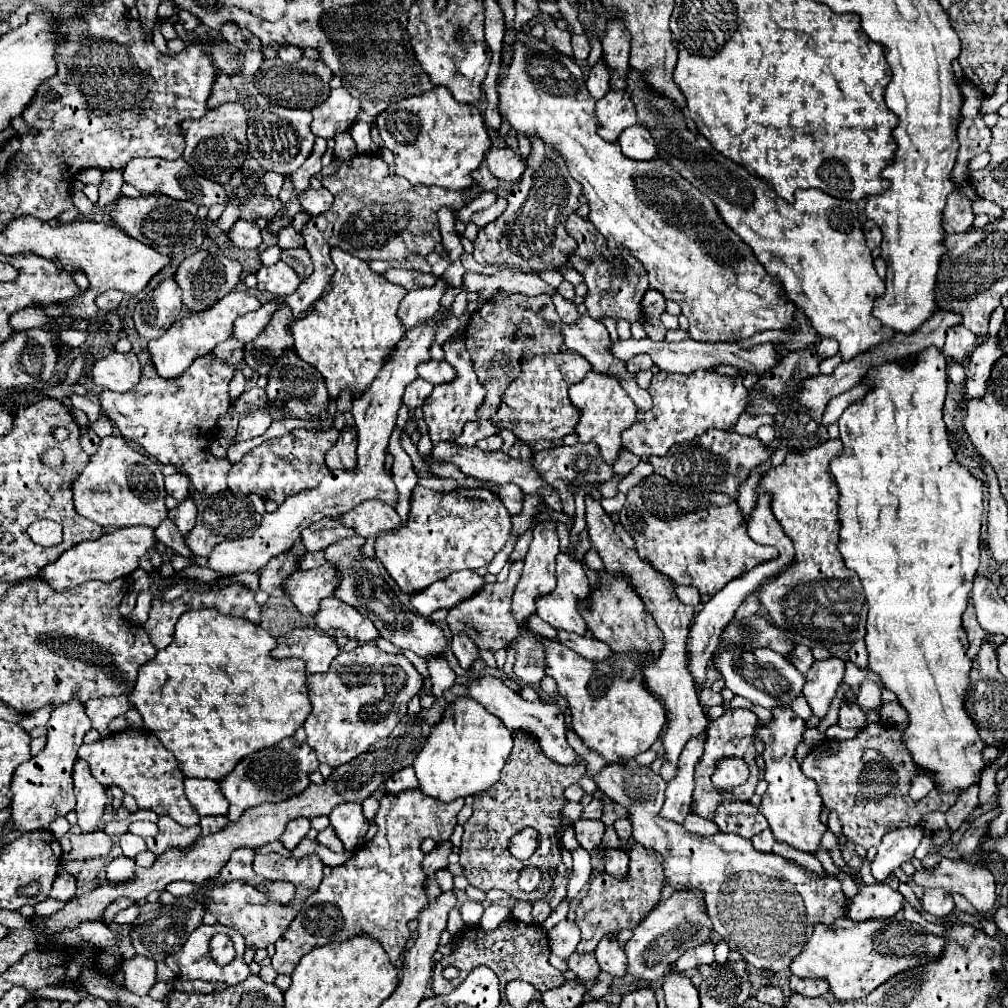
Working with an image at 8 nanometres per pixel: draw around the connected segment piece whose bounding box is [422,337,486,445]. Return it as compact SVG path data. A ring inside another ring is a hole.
M464 337L460 341L446 341L444 343L444 353L446 353L446 361L456 369L456 379L444 385L436 385L432 395L424 401L422 411L424 411L424 421L428 425L430 431L430 439L436 445L438 441L450 441L456 439L462 433L462 427L476 419L476 409L482 405L484 401L484 387L478 383L476 373L472 369L472 361L468 351L464 349Z

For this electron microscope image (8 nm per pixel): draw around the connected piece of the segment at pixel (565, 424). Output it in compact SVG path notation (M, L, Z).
M574 351L538 355L530 359L522 367L520 377L516 377L504 391L502 401L506 409L498 409L498 413L492 417L494 425L512 431L520 441L530 445L540 439L560 441L568 433L574 433L580 413L568 399L568 387L582 381L588 371L592 371L592 365Z

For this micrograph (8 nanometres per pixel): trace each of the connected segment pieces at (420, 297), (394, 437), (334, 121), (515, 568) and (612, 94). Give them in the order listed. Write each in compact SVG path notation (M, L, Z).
M438 277L436 283L428 289L408 291L406 297L400 301L400 309L398 309L398 317L402 319L406 329L434 317L434 313L438 313L440 309L440 299L448 287L450 285Z
M396 427L394 433L390 435L390 443L388 443L388 451L390 455L394 457L394 465L392 465L392 481L398 489L398 501L396 501L396 513L400 515L402 523L404 525L408 521L408 513L410 513L410 497L412 497L412 491L418 483L418 475L414 473L414 465L412 465L412 459L408 457L408 453L404 451L402 443L400 443L400 437L402 437L402 429Z
M344 87L332 89L330 97L312 109L312 133L316 137L332 139L338 133L344 133L350 129L350 125L356 121L360 111L360 101L354 99Z
M516 561L510 565L510 575L504 583L488 583L482 591L478 591L470 599L466 599L466 601L458 603L454 609L450 609L448 617L446 617L450 631L466 633L476 643L478 649L488 649L488 651L506 649L514 641L514 637L520 633L520 627L516 625L516 621L512 619L512 613L510 613L510 597L516 589L520 575L522 575L522 561Z
M608 91L596 101L596 115L600 121L600 135L606 141L616 141L626 127L636 125L636 109L626 91Z

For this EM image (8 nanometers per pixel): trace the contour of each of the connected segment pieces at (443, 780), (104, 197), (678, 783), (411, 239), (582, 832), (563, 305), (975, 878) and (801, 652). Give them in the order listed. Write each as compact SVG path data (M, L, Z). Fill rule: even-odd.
M470 697L456 699L444 715L446 717L434 727L424 749L418 753L414 771L424 795L448 803L458 797L482 793L498 783L500 771L512 751L512 733L496 715Z
M102 171L102 183L100 183L100 207L104 205L110 205L114 203L122 193L120 193L120 187L122 187L122 171Z
M702 733L702 737L692 737L690 745L686 745L686 749L682 751L682 761L678 761L678 777L674 777L674 781L668 781L666 785L666 801L660 811L664 819L682 823L684 817L690 813L690 801L694 791L694 769L698 765L698 757L702 755L704 739L706 733Z
M356 155L350 161L342 161L338 157L332 159L338 161L338 167L332 175L322 177L322 185L334 195L334 205L330 211L312 217L302 229L302 235L306 239L306 249L314 263L314 273L306 277L292 295L286 297L286 305L290 305L296 319L300 319L300 313L322 297L324 289L332 279L330 249L340 247L342 251L348 251L350 255L362 261L382 259L382 261L400 261L406 265L410 253L426 257L428 253L434 251L436 243L440 243L442 237L436 215L440 207L452 209L455 230L463 235L466 223L458 218L458 211L482 193L478 185L474 185L472 191L458 191L458 193L438 187L410 185L406 179L390 177L388 165L378 155Z
M578 819L574 823L574 829L576 829L576 839L578 839L578 843L580 843L582 849L594 851L594 849L600 847L602 835L604 835L604 823L602 821Z
M562 295L552 297L552 301L554 301L554 305L556 305L556 311L558 311L560 319L562 319L562 321L566 321L568 325L572 325L572 323L574 323L574 319L578 319L578 317L580 317L580 313L578 313L576 305L574 305L574 303L570 303L570 301L566 301Z
M942 859L940 865L924 871L916 871L912 881L920 887L942 887L948 893L964 895L976 911L992 911L996 905L996 879L980 865L966 861Z
M796 645L790 661L794 663L794 667L796 667L800 673L806 673L806 671L810 669L810 665L814 663L814 657L812 657L810 647L806 647L806 645Z

